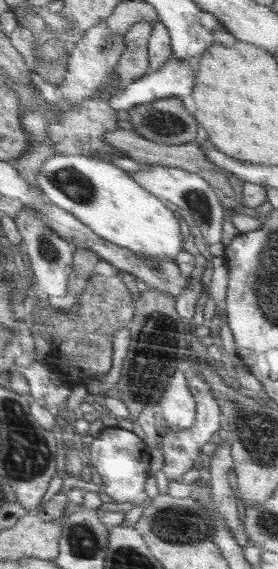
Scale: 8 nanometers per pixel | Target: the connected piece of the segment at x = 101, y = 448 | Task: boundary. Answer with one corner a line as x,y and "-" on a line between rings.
105,428
89,446
90,453
85,458
86,462
101,476
102,486
99,491
109,495
117,503
133,503
135,506
144,506
149,502
145,493
145,486
149,472
151,449
143,442
141,433
137,430
129,431
124,428

